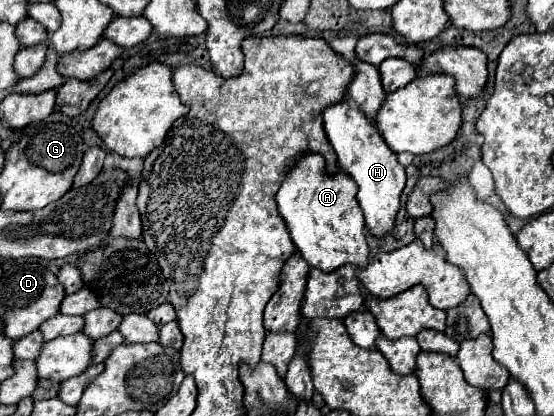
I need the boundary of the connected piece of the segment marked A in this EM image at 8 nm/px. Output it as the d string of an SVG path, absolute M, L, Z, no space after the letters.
M321 154L299 158L283 180L275 202L295 248L311 268L331 272L345 264L355 264L359 268L367 266L369 248L365 242L365 220L355 194L357 184L353 178L347 176L345 170L329 172Z

